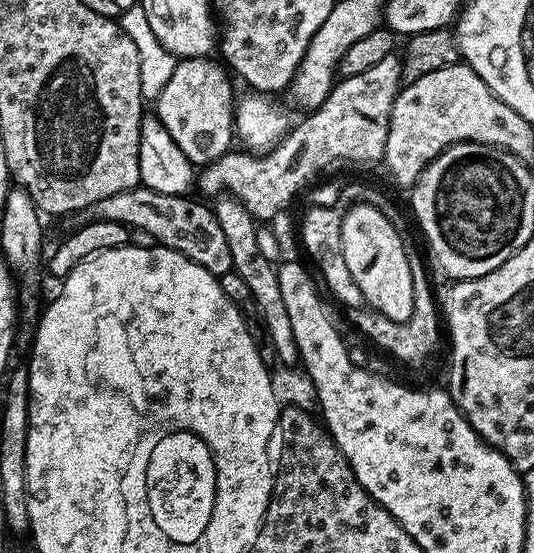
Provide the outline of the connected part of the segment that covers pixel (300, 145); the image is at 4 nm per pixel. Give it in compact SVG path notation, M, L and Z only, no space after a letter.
M397 53L384 56L384 60L368 68L368 72L335 81L324 104L307 113L299 126L298 123L291 125L277 146L257 156L250 152L227 152L215 162L205 163L196 174L197 189L209 196L232 195L256 220L276 217L333 162L383 161L392 104L402 85L401 57Z

